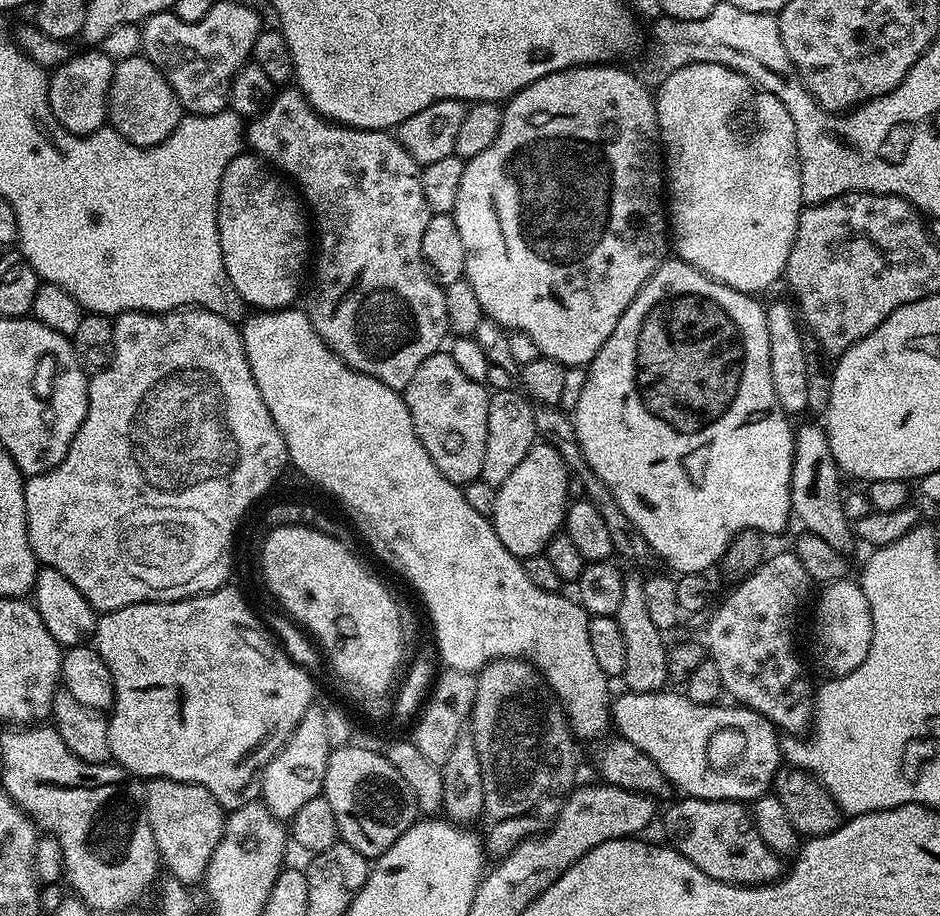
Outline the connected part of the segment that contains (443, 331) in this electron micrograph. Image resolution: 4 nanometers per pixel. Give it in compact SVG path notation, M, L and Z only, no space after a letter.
M288 86L275 93L274 99L268 109L255 117L246 128L246 144L255 155L267 162L273 169L279 170L295 187L314 221L314 236L320 239L320 253L315 253L314 267L310 272L312 285L307 285L306 295L302 300L303 311L308 313L308 321L314 326L314 330L324 339L324 343L340 357L344 363L349 364L355 372L366 374L370 378L378 378L386 386L402 390L414 378L414 370L426 362L438 351L441 351L444 335L449 335L448 319L446 318L446 298L444 289L432 279L428 268L424 265L422 258L422 234L426 230L426 222L429 218L426 198L422 198L422 182L420 174L421 165L410 158L410 154L400 144L395 135L384 130L369 130L367 128L346 128L343 124L334 124L331 120L319 116L314 109L308 105L308 100L295 87Z

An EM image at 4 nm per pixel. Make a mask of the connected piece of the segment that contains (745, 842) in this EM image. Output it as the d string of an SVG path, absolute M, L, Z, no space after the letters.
M680 798L664 816L664 836L670 847L694 862L702 874L727 884L771 884L782 875L781 857L762 842L751 811L739 800Z

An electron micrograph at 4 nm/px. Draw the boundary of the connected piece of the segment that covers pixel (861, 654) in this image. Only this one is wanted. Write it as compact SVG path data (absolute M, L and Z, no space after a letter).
M850 578L836 580L821 589L822 594L816 602L814 610L814 646L821 664L831 675L845 676L853 673L866 660L870 652L870 643L873 641L873 615L870 611L870 602L866 599L865 591L860 584Z

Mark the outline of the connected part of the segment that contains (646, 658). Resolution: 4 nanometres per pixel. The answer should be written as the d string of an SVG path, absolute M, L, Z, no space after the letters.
M629 571L625 575L622 602L615 615L618 626L622 626L622 638L626 641L626 670L622 677L622 683L625 684L623 687L630 692L658 692L669 683L667 674L668 648L666 643L664 644L666 636L665 633L658 630L658 626L654 626L654 622L650 618L644 597L644 582L645 577L639 576L636 572Z

